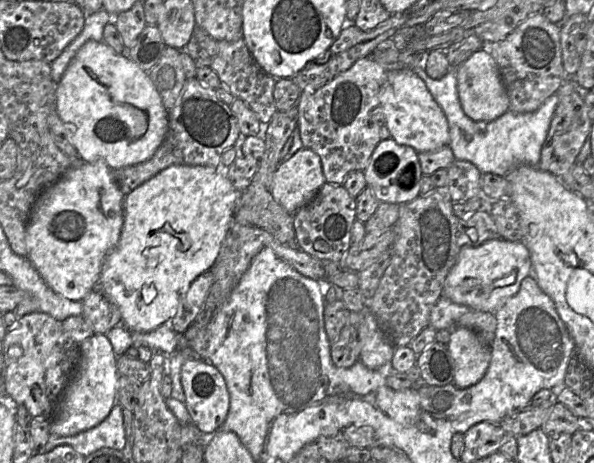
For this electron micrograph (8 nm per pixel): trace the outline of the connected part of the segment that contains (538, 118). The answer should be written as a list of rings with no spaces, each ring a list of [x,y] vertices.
[[[459,66],[450,67],[447,74],[439,80],[432,79],[422,67],[405,67],[413,70],[425,82],[432,97],[443,110],[449,124],[449,146],[456,160],[471,162],[482,175],[493,173],[502,177],[522,165],[538,166],[541,150],[559,103],[558,93],[553,94],[536,111],[531,113],[516,113],[509,110],[490,122],[473,121],[466,116],[459,100]]]

